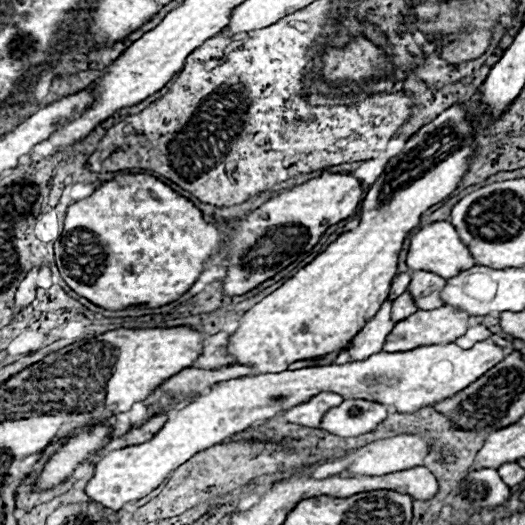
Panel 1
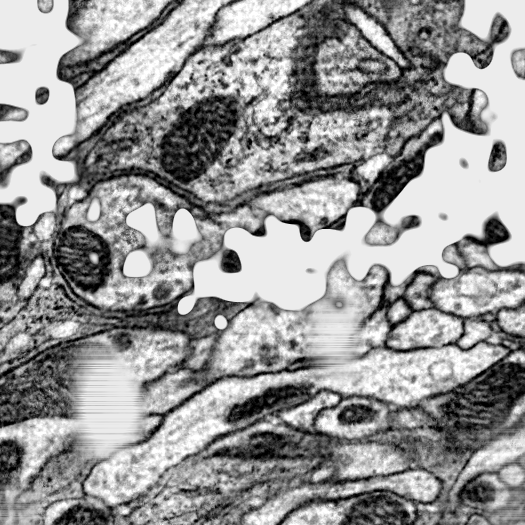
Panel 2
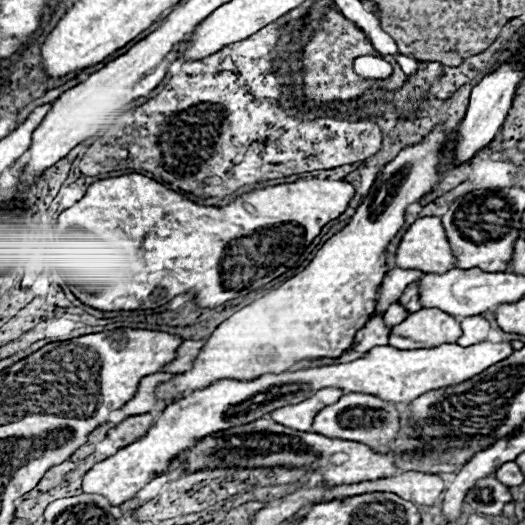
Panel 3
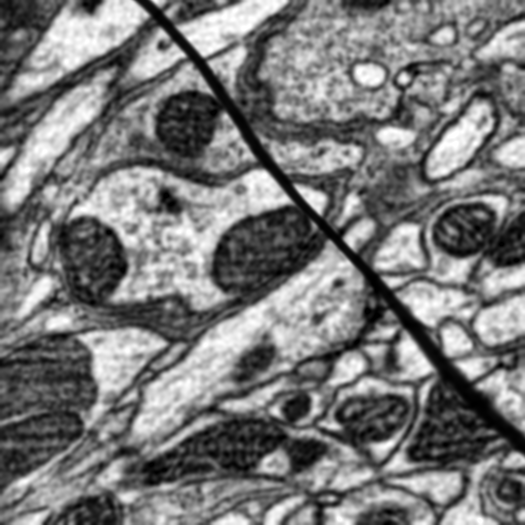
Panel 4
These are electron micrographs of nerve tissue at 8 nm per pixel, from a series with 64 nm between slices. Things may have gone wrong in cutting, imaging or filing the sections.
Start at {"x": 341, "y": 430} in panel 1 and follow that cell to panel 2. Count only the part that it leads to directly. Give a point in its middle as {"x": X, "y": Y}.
{"x": 356, "y": 418}

